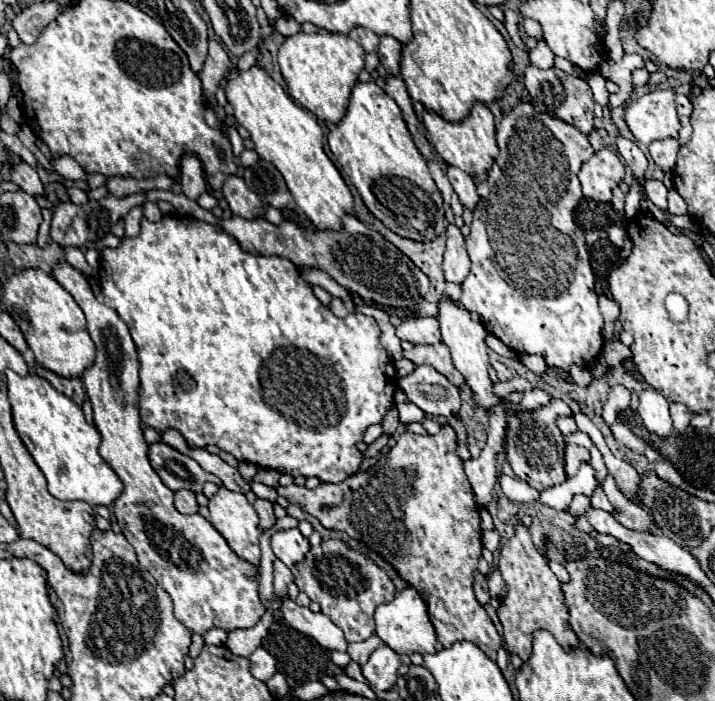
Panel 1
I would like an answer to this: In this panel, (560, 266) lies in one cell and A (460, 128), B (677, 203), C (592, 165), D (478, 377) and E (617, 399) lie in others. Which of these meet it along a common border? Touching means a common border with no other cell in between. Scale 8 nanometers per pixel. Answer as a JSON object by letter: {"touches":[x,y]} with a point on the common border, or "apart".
{"A":{"touches":[498,149]},"B":"apart","C":{"touches":[579,171]},"D":{"touches":[484,326]},"E":"apart"}

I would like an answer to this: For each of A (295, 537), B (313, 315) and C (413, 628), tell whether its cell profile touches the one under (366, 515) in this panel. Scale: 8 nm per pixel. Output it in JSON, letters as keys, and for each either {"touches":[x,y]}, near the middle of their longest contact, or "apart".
{"A":"apart","B":{"touches":[339,481]},"C":{"touches":[427,610]}}

